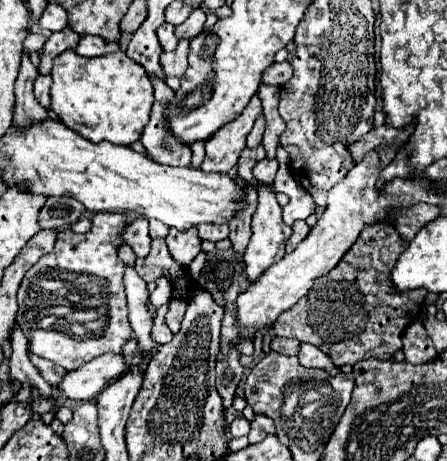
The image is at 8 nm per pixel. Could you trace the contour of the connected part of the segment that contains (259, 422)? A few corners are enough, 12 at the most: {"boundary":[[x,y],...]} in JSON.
{"boundary":[[256,414],[250,422],[248,440],[264,440],[274,434],[274,422],[268,416]]}

